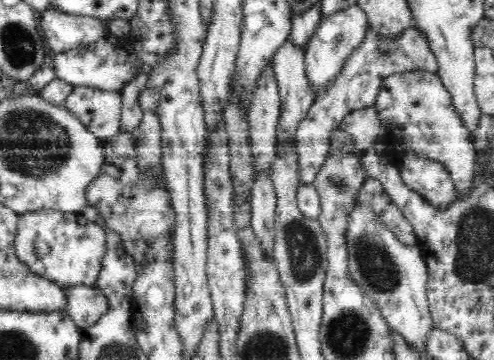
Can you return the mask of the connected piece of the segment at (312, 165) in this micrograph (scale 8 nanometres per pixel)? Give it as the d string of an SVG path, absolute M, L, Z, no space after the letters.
M367 27L366 39L363 40L363 49L351 57L347 63L347 69L343 71L343 77L335 84L331 93L323 92L319 101L313 101L310 111L305 120L299 124L296 132L295 144L298 155L298 168L300 184L314 183L319 170L330 153L329 140L337 132L341 120L356 109L373 106L376 96L388 75L407 70L425 70L436 73L439 66L436 65L435 54L429 48L426 36L415 27L408 28L401 39L387 40L380 39L370 27Z

